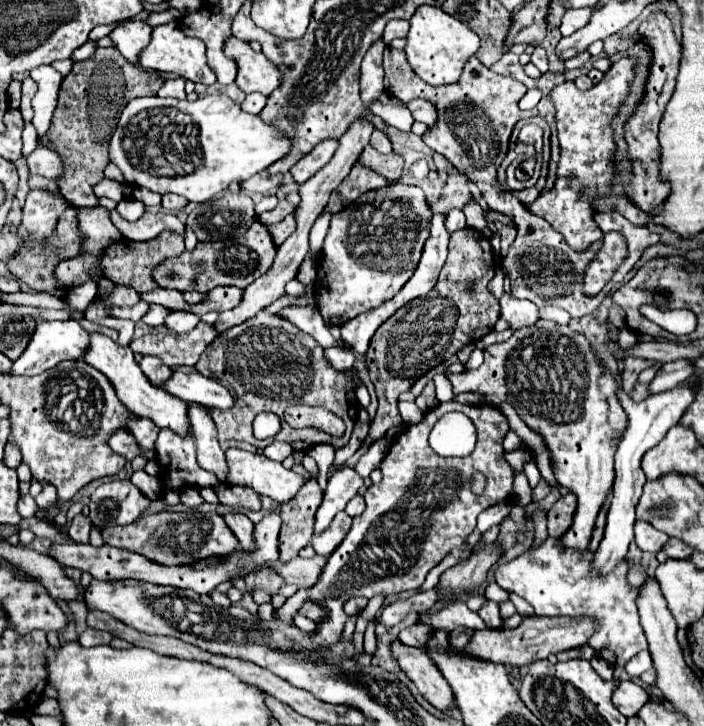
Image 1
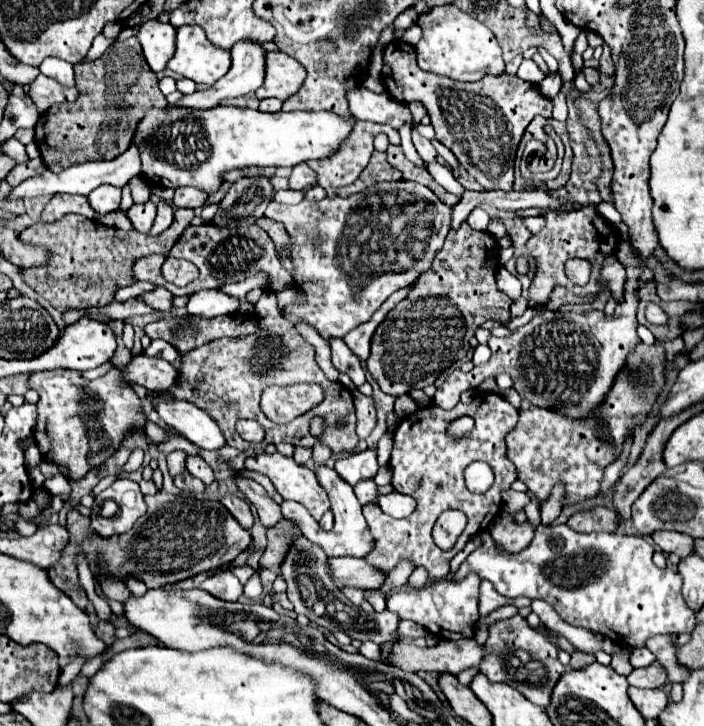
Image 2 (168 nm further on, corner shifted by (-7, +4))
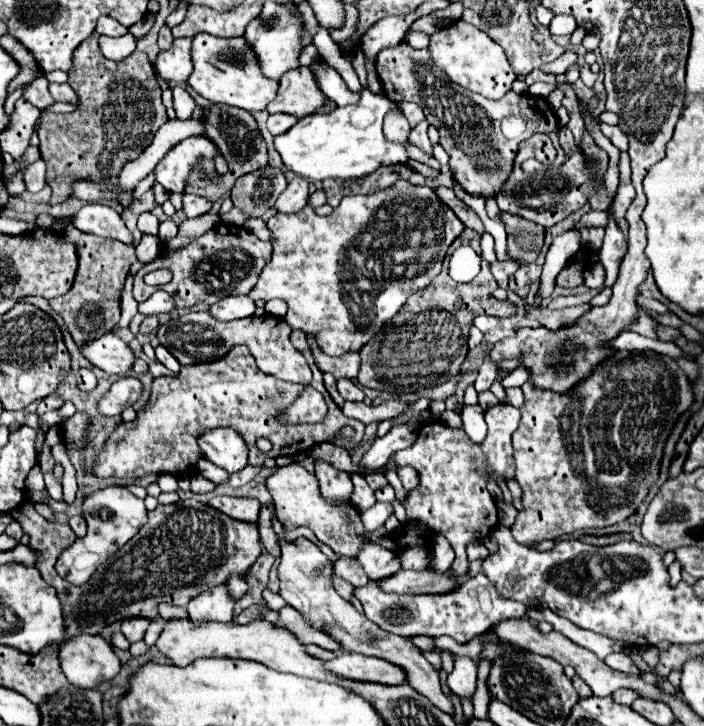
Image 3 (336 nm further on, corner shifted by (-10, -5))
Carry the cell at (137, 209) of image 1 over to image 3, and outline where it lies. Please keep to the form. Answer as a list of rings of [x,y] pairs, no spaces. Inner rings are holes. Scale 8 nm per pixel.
[[[144,233],[138,247],[136,247],[136,257],[138,257],[138,261],[148,263],[160,255],[160,249],[162,249],[162,243],[160,243],[158,235]]]

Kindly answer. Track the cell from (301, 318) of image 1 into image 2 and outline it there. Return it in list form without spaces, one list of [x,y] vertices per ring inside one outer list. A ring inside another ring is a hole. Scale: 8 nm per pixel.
[[[331,338],[329,340],[329,346],[331,346],[331,352],[333,352],[333,366],[347,374],[355,386],[361,386],[365,384],[365,372],[361,368],[361,362],[359,358],[345,346],[345,342],[341,338]]]

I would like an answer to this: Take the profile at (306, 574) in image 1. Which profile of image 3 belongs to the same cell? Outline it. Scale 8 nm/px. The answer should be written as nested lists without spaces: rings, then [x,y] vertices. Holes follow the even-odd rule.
[[[398,571],[386,579],[376,581],[378,587],[386,593],[398,595],[418,595],[418,593],[440,593],[448,591],[448,587],[456,587],[456,579],[448,573],[434,571]]]

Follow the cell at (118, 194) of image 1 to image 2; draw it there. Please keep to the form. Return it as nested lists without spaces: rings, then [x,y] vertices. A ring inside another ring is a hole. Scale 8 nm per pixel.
[[[99,186],[97,190],[93,190],[89,196],[89,206],[93,208],[93,212],[97,212],[97,216],[107,216],[115,210],[119,210],[119,200],[121,200],[121,190],[115,186]]]

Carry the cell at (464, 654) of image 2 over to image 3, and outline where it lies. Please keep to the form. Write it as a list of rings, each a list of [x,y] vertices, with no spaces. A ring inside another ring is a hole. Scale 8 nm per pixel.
[[[338,653],[334,661],[326,663],[326,667],[330,671],[336,671],[336,675],[342,675],[354,681],[372,681],[372,683],[384,683],[384,685],[406,683],[406,671],[402,667],[396,667],[394,663],[388,663],[378,657]]]

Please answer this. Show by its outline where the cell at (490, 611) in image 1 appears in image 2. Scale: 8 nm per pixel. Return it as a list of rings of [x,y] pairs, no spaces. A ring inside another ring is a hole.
[[[517,614],[511,620],[495,622],[491,626],[485,658],[481,660],[479,670],[491,682],[509,684],[515,690],[519,690],[529,702],[547,710],[549,696],[553,694],[553,686],[557,684],[557,678],[561,678],[561,674],[565,674],[567,668],[559,662],[557,648],[545,636],[541,636],[539,632],[529,628],[525,618],[521,618]]]

